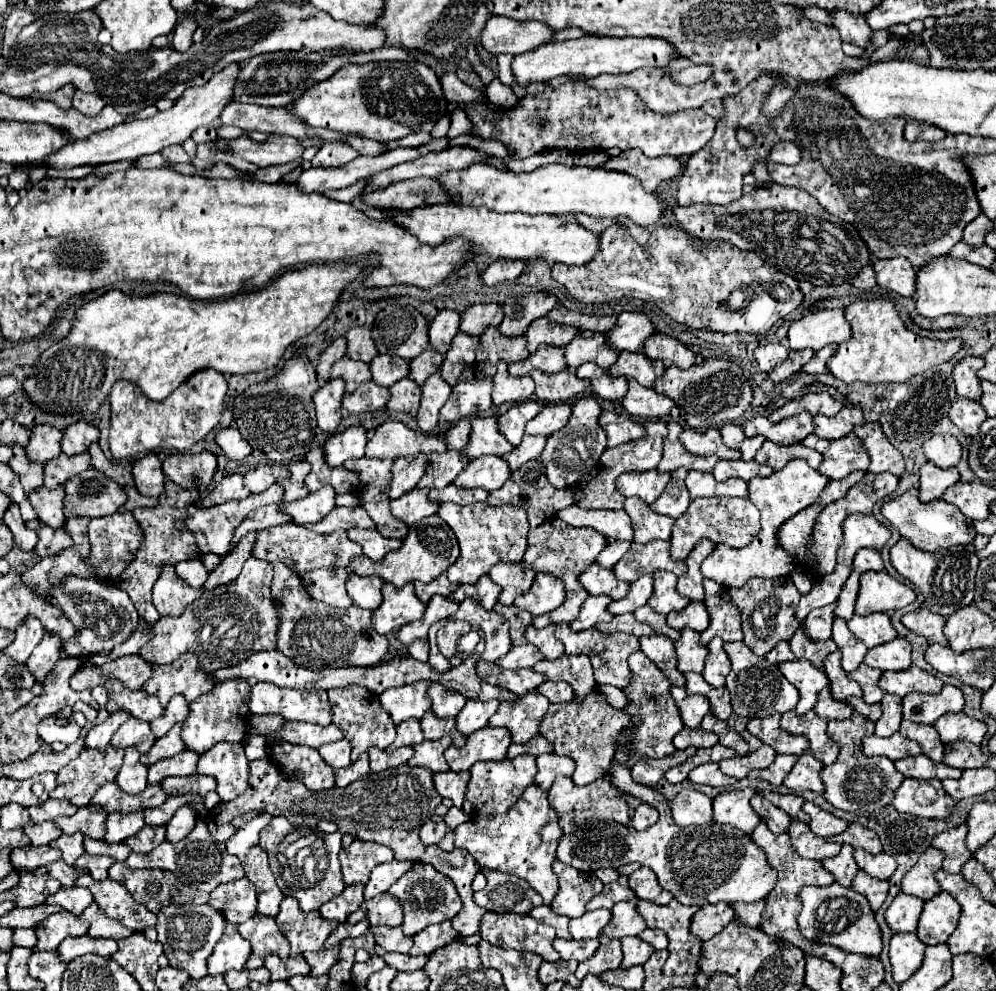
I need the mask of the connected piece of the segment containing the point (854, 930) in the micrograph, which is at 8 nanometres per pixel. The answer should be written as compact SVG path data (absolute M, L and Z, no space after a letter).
M839 883L827 885L827 887L815 887L807 885L799 891L801 899L801 911L797 915L797 925L801 933L809 941L817 943L829 943L849 953L861 953L861 955L879 955L881 945L881 931L875 921L875 913L869 907L869 901L855 893L853 887L843 887Z

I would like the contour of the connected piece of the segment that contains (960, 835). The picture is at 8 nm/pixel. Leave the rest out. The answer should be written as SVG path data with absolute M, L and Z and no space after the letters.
M959 825L955 829L943 831L933 837L933 847L945 851L945 861L943 861L943 871L947 873L959 873L961 867L973 857L973 853L965 845L965 835L967 835L967 825Z

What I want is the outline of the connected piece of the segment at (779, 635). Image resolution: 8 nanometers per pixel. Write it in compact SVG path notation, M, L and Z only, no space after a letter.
M755 577L755 581L747 581L747 585L739 589L729 589L733 603L741 611L743 619L743 635L745 645L759 657L765 657L781 639L791 639L799 629L799 621L795 619L795 609L801 593L789 581L791 577L779 577L779 581L763 581Z

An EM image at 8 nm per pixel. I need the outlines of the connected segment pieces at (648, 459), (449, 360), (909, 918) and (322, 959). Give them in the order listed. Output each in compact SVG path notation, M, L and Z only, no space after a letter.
M647 421L647 435L639 441L631 441L631 443L623 443L619 447L607 447L599 459L599 465L587 473L579 483L575 483L573 495L575 495L575 503L581 509L623 509L623 501L625 497L617 491L615 487L615 479L621 473L629 473L629 471L649 471L655 469L661 461L663 455L663 439L667 435L667 423L665 421Z
M457 333L451 341L449 351L445 353L445 361L439 369L439 375L453 387L459 379L459 373L475 363L475 349L479 345L479 339L467 333Z
M899 891L891 901L885 919L895 933L911 933L917 929L917 919L923 909L923 899Z
M333 945L331 949L321 949L321 951L315 951L315 953L303 953L303 957L311 965L311 975L323 975L337 961L339 945Z

